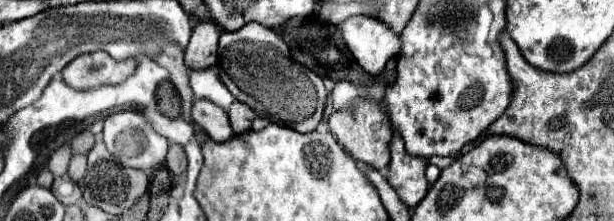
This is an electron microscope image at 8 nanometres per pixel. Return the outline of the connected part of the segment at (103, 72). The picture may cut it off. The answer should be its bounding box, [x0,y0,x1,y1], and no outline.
[61,51,137,89]

